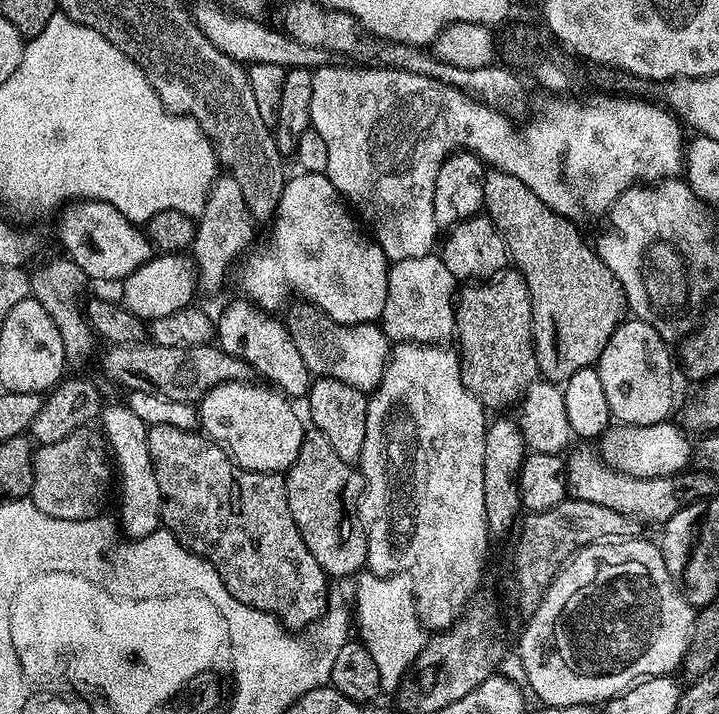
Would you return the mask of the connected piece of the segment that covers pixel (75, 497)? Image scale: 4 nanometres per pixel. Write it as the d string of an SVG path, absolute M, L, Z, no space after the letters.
M99 431L72 432L57 444L46 444L35 449L34 486L30 497L34 506L50 518L63 520L89 520L105 510L104 499L108 487L114 484L114 468L106 451L106 441Z

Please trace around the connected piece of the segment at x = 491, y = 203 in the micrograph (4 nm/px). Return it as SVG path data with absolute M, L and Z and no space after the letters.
M488 170L484 173L484 206L483 211L494 222L494 226L502 234L502 238L508 247L508 255L511 263L516 271L522 274L522 278L526 278L526 286L530 294L530 306L532 307L532 347L536 350L536 367L539 375L543 379L553 382L563 382L571 378L574 374L578 374L578 370L583 368L591 368L599 360L602 350L606 346L606 342L610 340L610 334L614 332L621 322L625 319L626 309L628 307L627 299L624 296L623 286L619 284L618 278L611 272L610 267L602 262L602 258L596 253L595 247L591 243L584 241L584 236L575 228L573 221L567 216L560 216L554 210L550 210L550 206L543 204L538 198L538 194L534 194L529 188L518 178L514 178L514 174L506 174L495 170Z

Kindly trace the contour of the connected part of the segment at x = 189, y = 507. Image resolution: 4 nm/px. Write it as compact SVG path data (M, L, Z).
M148 425L150 462L154 474L158 478L160 519L163 527L176 535L176 540L182 547L187 548L195 556L202 557L206 562L210 562L210 566L214 566L218 578L222 578L226 590L230 590L230 594L234 594L234 598L238 598L238 602L268 612L289 630L308 629L317 620L321 620L324 617L324 611L328 609L328 593L330 591L330 585L328 584L330 584L330 580L329 577L325 576L322 566L318 566L318 562L314 562L314 554L310 554L310 550L306 550L306 542L302 542L302 534L298 534L298 526L294 526L294 518L290 514L290 506L286 502L284 476L279 472L255 472L254 470L241 468L221 445L213 444L211 440L203 435L197 434L195 436L196 434L195 431L179 428L178 426Z

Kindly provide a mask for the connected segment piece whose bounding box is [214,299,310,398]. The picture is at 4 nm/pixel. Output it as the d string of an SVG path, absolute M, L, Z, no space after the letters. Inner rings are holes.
M243 299L228 304L215 321L214 336L218 346L242 363L247 364L253 373L256 372L271 387L279 390L288 398L307 397L310 387L310 373L306 362L302 362L302 354L298 354L298 346L294 346L292 335L287 327L274 320L267 311L261 310Z

